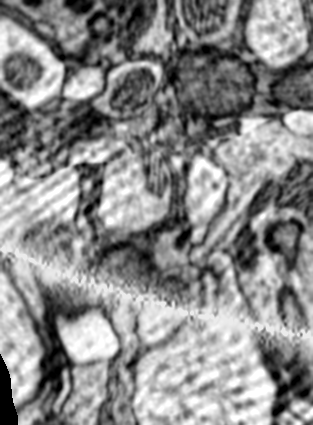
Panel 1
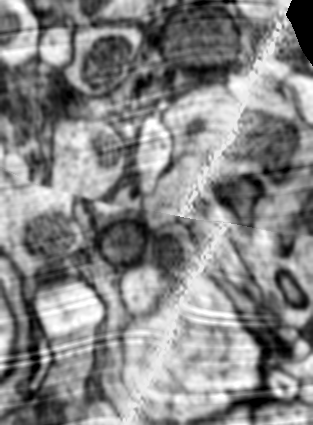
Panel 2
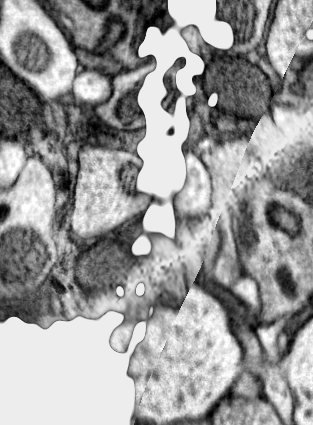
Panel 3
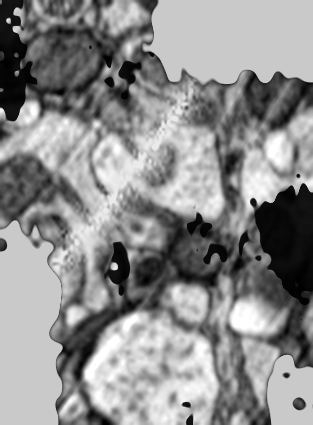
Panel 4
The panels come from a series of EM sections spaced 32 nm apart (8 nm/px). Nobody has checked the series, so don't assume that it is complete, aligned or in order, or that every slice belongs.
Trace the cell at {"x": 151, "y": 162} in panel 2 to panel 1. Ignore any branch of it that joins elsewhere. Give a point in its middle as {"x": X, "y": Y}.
{"x": 206, "y": 193}

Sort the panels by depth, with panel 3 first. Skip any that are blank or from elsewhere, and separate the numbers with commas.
3, 4, 1, 2

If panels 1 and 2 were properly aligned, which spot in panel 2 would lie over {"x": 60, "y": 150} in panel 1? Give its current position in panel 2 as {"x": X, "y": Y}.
{"x": 45, "y": 126}

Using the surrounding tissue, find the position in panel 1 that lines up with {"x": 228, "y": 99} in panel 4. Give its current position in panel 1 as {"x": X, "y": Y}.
{"x": 49, "y": 127}

